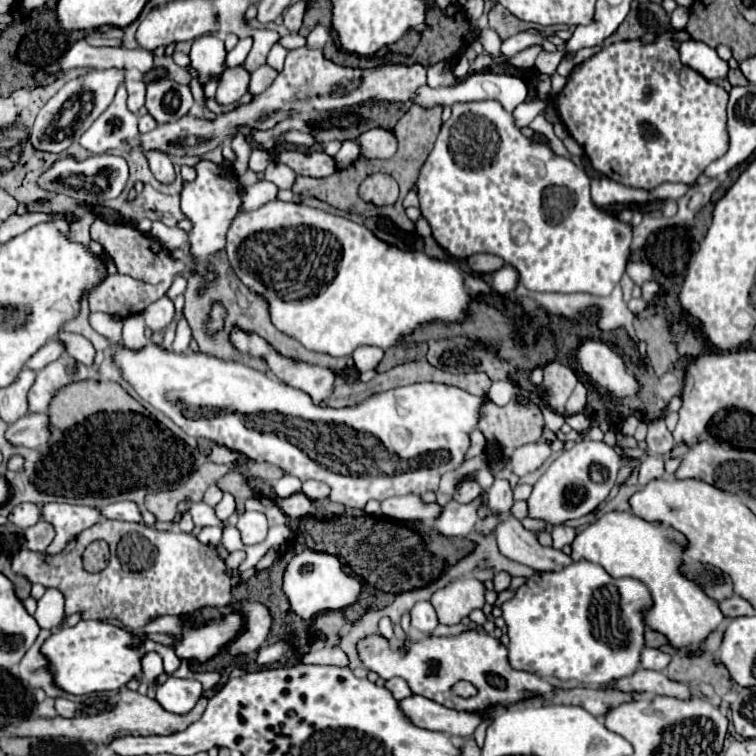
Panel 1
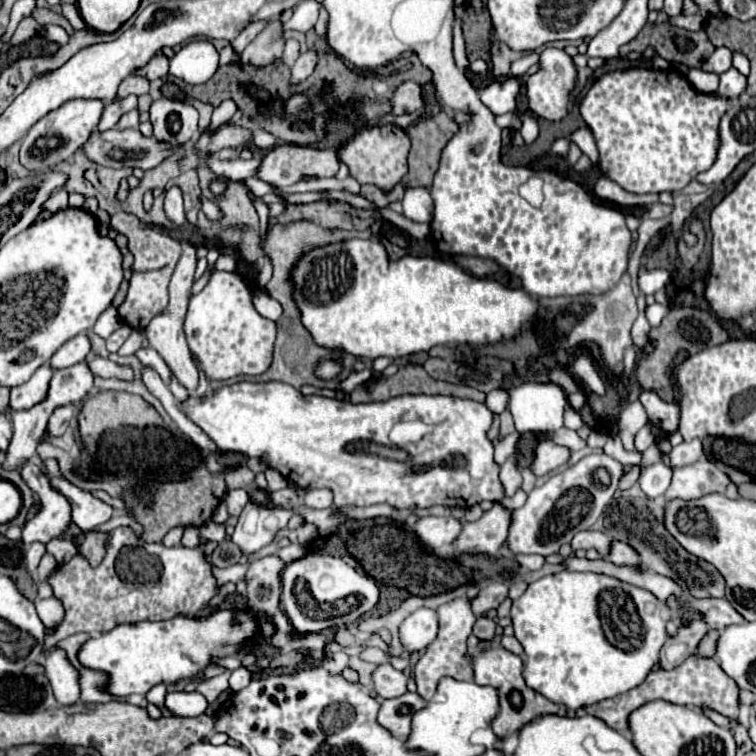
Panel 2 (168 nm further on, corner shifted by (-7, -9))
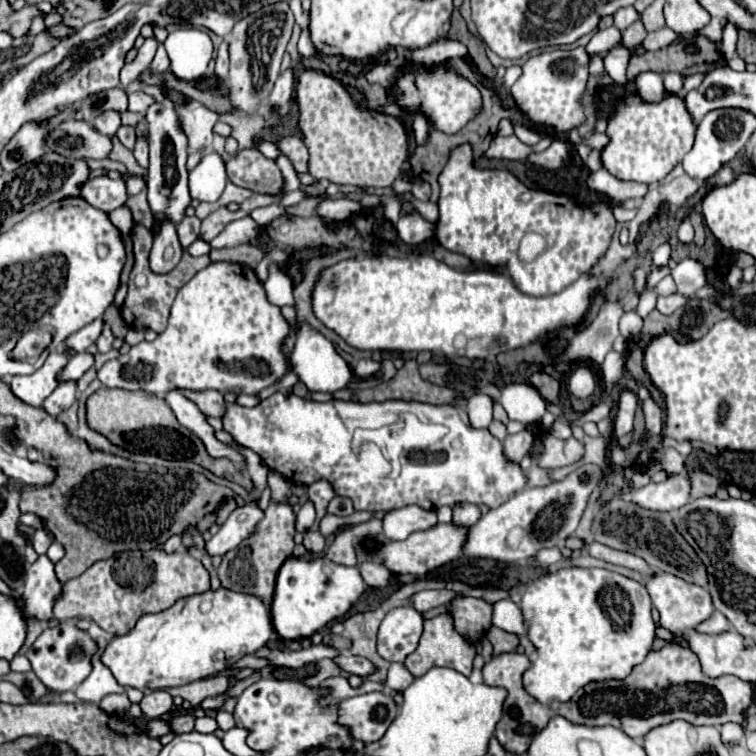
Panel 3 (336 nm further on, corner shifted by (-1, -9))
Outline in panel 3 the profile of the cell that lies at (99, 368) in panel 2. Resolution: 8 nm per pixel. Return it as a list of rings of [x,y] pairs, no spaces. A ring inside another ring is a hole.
[[[210,263],[198,271],[176,295],[168,325],[154,341],[142,341],[130,349],[130,353],[120,355],[104,363],[98,371],[98,379],[106,387],[118,387],[128,391],[146,391],[156,397],[164,397],[174,389],[206,391],[216,389],[220,393],[236,395],[258,395],[262,389],[274,385],[288,373],[290,359],[286,357],[284,341],[290,335],[290,325],[280,313],[280,307],[266,299],[264,287],[254,273],[254,269],[238,263]]]

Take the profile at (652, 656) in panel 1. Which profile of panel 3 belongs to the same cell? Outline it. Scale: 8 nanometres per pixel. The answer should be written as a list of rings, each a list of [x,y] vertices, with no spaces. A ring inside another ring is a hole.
[[[714,611],[710,619],[706,619],[706,621],[702,621],[702,623],[698,625],[698,629],[700,629],[700,633],[720,635],[720,633],[730,631],[730,629],[732,629],[732,625],[730,625],[730,621],[728,621],[720,611]]]

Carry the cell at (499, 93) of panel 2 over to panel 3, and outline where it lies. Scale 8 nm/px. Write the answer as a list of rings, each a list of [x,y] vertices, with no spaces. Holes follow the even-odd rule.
[[[516,125],[514,127],[514,131],[516,131],[516,137],[524,143],[524,145],[536,145],[538,141],[540,141],[540,135],[536,133],[536,131],[532,131],[532,129],[528,129],[528,127],[520,127],[520,125]]]

